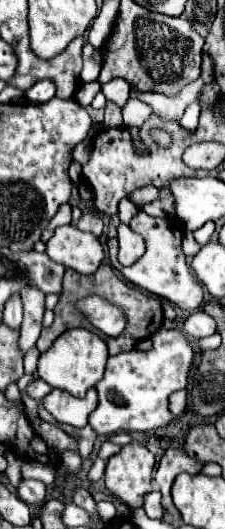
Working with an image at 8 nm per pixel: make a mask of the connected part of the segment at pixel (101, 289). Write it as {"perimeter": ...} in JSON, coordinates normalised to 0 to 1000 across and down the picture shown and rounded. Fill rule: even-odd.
{"perimeter":[[[449,497],[449,505],[440,505],[413,520],[360,520],[360,516],[324,512],[324,509],[298,509],[298,512],[289,512],[289,527],[280,527],[271,565],[262,565],[262,573],[253,573],[244,584],[236,584],[236,588],[244,588],[244,607],[236,607],[227,618],[200,618],[200,622],[182,626],[182,637],[173,637],[173,645],[164,645],[173,667],[200,667],[200,664],[236,652],[236,645],[244,645],[280,626],[298,626],[298,622],[316,622],[316,618],[387,618],[387,622],[404,622],[404,626],[422,626],[422,629],[440,626],[440,622],[422,622],[387,603],[369,603],[369,595],[351,592],[351,584],[333,584],[333,569],[351,569],[351,561],[396,561],[396,558],[440,558],[440,561],[458,561],[467,569],[493,569],[502,577],[529,577],[529,584],[556,588],[564,622],[556,622],[529,637],[476,637],[476,633],[449,629],[449,637],[467,641],[467,648],[476,648],[476,656],[484,656],[484,671],[529,671],[529,667],[547,667],[547,664],[600,660],[600,648],[618,648],[618,645],[636,645],[636,641],[662,641],[662,637],[724,614],[716,569],[707,569],[689,558],[644,554],[644,550],[627,550],[618,543],[591,543],[591,539],[573,539],[564,531],[529,527],[520,516],[511,516],[511,509],[502,509],[493,501]]]}

